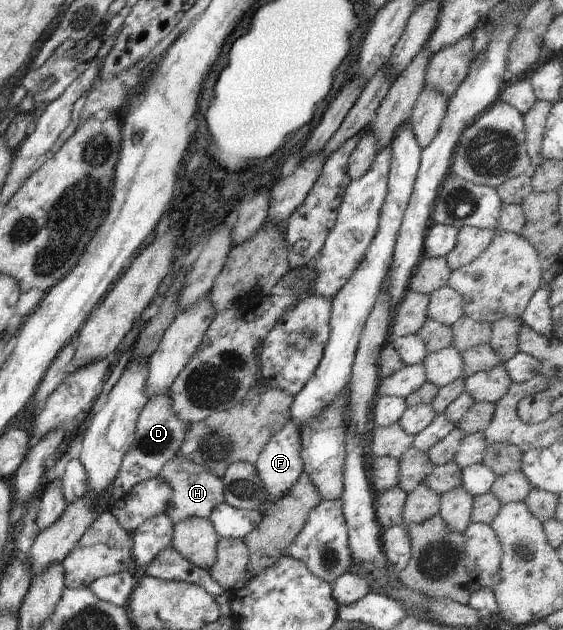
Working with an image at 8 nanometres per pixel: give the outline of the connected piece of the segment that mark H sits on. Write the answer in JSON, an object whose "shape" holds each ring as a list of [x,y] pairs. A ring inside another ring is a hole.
{"shape":[[[182,455],[169,460],[160,471],[158,478],[164,479],[164,482],[167,482],[172,489],[165,513],[174,524],[190,517],[208,519],[215,506],[225,502],[223,480],[209,473],[204,466],[200,466],[197,462],[189,461]]]}

